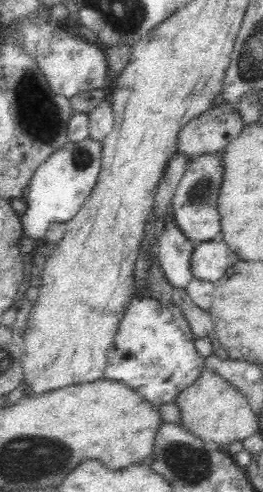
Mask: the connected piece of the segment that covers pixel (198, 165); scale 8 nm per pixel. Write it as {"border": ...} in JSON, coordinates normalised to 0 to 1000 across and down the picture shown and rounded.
{"border":[[[840,309],[722,323],[662,402],[654,402],[646,435],[654,435],[662,453],[684,461],[715,488],[745,496],[821,488],[840,476],[837,437],[825,425],[829,413],[821,413],[844,376],[844,354],[852,354],[837,317]]]}

